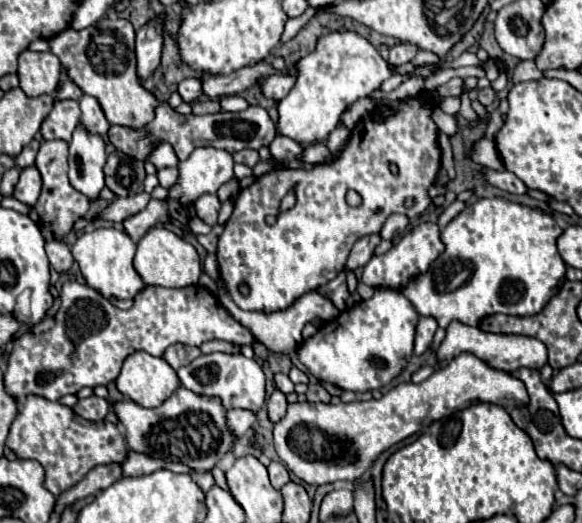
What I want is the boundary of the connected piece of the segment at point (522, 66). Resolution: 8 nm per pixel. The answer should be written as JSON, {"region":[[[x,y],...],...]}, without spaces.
{"region":[[[520,61],[514,69],[512,81],[520,83],[520,81],[528,81],[528,79],[540,79],[542,75],[532,75],[532,61]]]}

